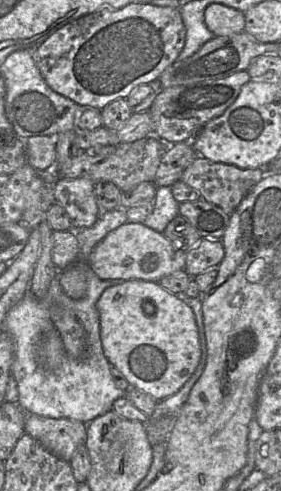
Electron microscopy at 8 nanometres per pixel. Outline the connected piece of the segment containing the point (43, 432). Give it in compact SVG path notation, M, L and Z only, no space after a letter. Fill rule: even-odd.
M24 412L24 430L55 456L68 462L87 437L87 424L83 422L42 417L29 412Z

